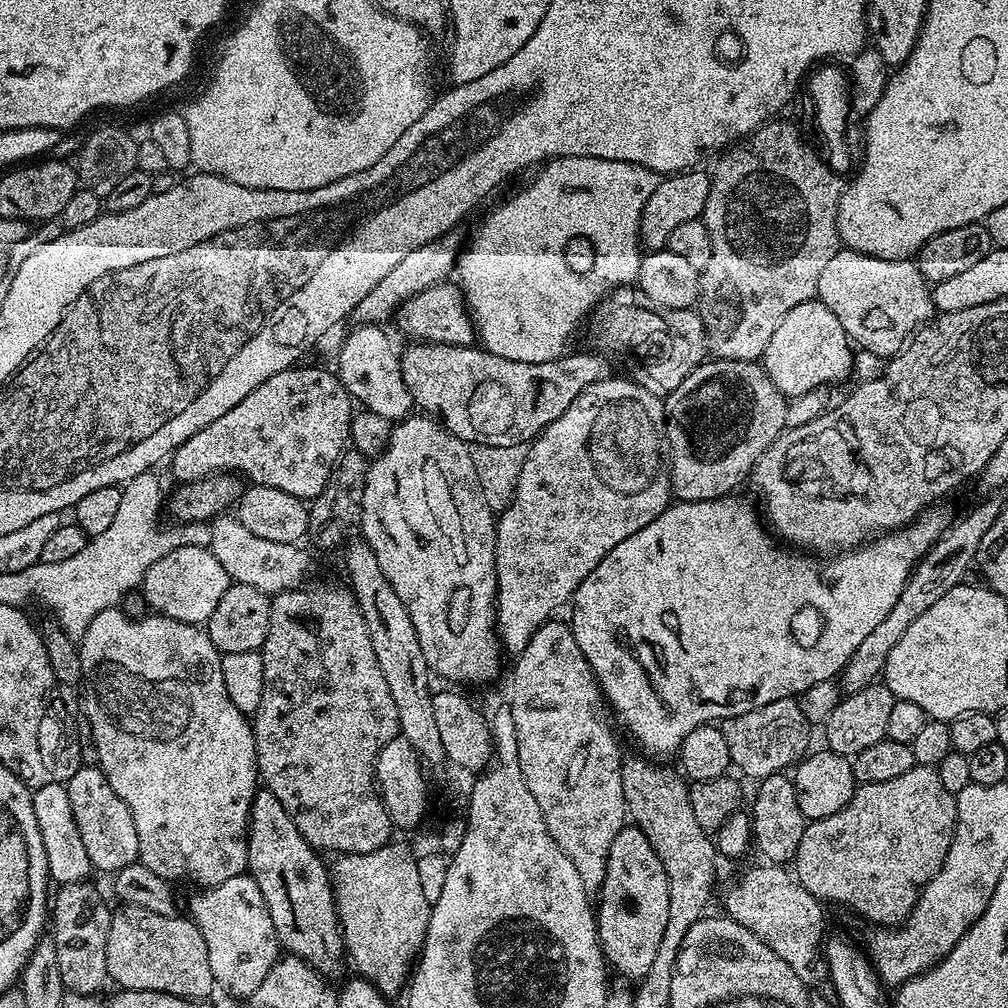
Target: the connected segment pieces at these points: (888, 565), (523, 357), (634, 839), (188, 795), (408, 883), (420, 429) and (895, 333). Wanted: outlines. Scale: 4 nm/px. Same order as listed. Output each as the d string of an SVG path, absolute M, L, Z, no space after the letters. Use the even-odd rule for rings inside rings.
M729 494L718 500L681 500L669 503L668 509L658 514L654 522L642 526L638 534L622 538L622 542L618 542L618 546L614 546L614 550L610 550L610 554L606 554L606 558L602 558L602 562L598 562L594 570L590 570L588 577L578 586L571 598L572 637L578 642L603 699L612 703L612 708L616 711L617 718L624 723L625 730L636 736L637 742L645 748L643 751L649 757L668 758L664 756L670 755L671 752L672 755L679 753L686 734L690 734L690 730L698 726L723 722L732 716L746 714L758 706L766 706L770 702L799 697L799 692L808 692L815 684L826 683L831 676L832 679L839 677L846 662L850 662L854 650L858 650L858 645L882 623L886 614L890 614L894 602L898 602L898 594L902 594L906 586L908 575L921 558L936 545L946 527L943 514L936 512L940 510L925 510L913 523L898 528L895 532L877 535L843 554L821 558L816 554L793 550L778 542L777 537L766 527L761 513L757 509L756 513L746 501L739 500L738 497L739 495Z
M561 156L555 160L547 161L539 169L540 172L517 196L512 196L509 200L504 200L480 225L476 228L476 233L472 236L472 241L467 241L468 252L468 285L463 285L464 303L468 312L471 313L472 323L475 327L475 335L484 351L490 354L498 354L507 360L514 362L550 362L559 360L561 356L569 351L568 343L572 340L572 335L580 328L580 323L585 323L586 317L595 309L596 305L603 301L604 297L615 292L621 286L628 286L640 275L640 261L642 259L642 241L640 229L642 227L640 219L646 210L646 202L650 202L648 184L640 184L640 176L628 168L600 168L602 158L590 158L589 156ZM576 241L587 242L594 255L592 257L592 268L588 272L575 272L568 265L566 249L569 244Z
M626 826L614 838L608 855L606 878L602 882L598 893L600 905L594 908L596 917L596 932L600 936L600 948L604 951L604 958L609 969L612 968L620 976L629 976L632 982L639 981L645 976L658 954L658 946L662 942L662 934L666 930L666 918L670 906L670 894L666 882L666 870L646 834L642 834L635 826Z
M119 607L107 608L102 610L102 614L94 614L94 622L90 622L90 626L86 626L86 634L81 636L78 641L80 657L82 658L82 689L84 688L84 716L88 719L88 728L92 731L90 744L96 748L97 765L100 771L106 774L106 782L110 782L114 794L118 794L118 798L122 798L122 802L126 802L126 806L130 810L130 814L134 818L134 830L138 830L138 850L140 851L139 863L146 866L146 870L154 870L154 874L158 874L162 879L169 882L177 882L176 880L185 880L188 884L197 884L197 889L213 888L222 882L226 882L229 878L245 875L248 866L248 821L252 810L252 800L258 791L258 773L256 771L256 736L252 732L252 726L249 717L238 710L238 706L234 706L234 702L230 702L230 694L226 694L226 681L222 678L222 662L220 661L221 652L214 646L214 642L210 642L207 631L203 627L195 624L187 624L186 622L178 622L172 620L169 616L159 614L147 614L141 620L135 620L132 616L123 616Z
M389 842L383 844L378 850L373 852L350 852L340 854L335 857L336 861L330 864L330 879L332 882L332 895L336 898L336 916L340 919L340 930L344 934L344 947L346 956L349 961L352 960L360 967L359 975L363 979L370 981L374 987L389 998L396 998L396 995L405 991L406 985L409 983L410 977L414 971L413 960L420 955L420 949L424 947L424 939L428 937L428 914L430 911L430 903L422 894L421 880L418 879L418 860L417 853L412 853L412 848L408 844L396 844L397 842Z
M409 414L393 427L386 450L375 457L368 465L366 490L362 494L359 527L364 527L362 539L374 550L374 558L378 558L378 566L382 574L394 586L398 598L406 606L410 618L414 622L414 630L418 634L418 646L422 646L422 654L426 658L429 669L436 672L444 680L461 680L464 684L480 684L483 680L492 680L500 672L499 656L502 656L502 645L496 634L496 543L498 540L498 520L488 509L489 497L484 496L479 486L475 464L471 461L471 447L459 440L453 432L448 431L439 420L433 420L427 414Z
M841 247L834 258L830 258L818 278L816 296L827 306L830 314L842 322L842 330L846 330L849 341L857 349L865 348L883 358L895 356L908 343L916 329L927 324L934 316L932 288L912 260L883 260L856 252L853 248Z

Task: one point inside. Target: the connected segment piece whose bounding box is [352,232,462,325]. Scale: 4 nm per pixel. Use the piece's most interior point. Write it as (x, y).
(430, 264)

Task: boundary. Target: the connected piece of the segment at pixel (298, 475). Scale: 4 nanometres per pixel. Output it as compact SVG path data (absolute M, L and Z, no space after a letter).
M293 366L282 370L282 374L274 374L274 378L266 378L266 382L262 382L262 386L258 386L258 390L250 390L250 394L246 394L246 398L242 398L242 402L238 402L238 406L234 406L234 410L226 410L226 414L222 414L222 418L210 422L210 426L198 430L198 434L194 434L186 442L178 445L176 451L170 457L172 476L176 479L174 481L196 481L204 476L212 476L216 473L231 473L243 478L249 485L274 486L274 490L286 490L286 494L294 494L305 502L315 500L318 493L326 486L326 478L330 478L330 470L336 465L336 459L341 452L345 451L346 445L349 443L354 415L354 401L348 395L344 383L340 381L340 377L336 375L335 371L328 369L327 372L324 368L300 367Z

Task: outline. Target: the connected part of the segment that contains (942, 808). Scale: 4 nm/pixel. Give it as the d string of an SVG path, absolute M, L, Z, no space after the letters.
M917 764L906 770L906 774L890 778L890 782L859 785L850 802L846 802L838 814L807 821L802 842L798 842L794 875L817 900L829 905L841 904L857 912L862 919L876 924L872 926L895 926L911 914L922 889L932 881L934 874L938 874L938 870L942 870L955 829L955 795L942 786L933 765Z

